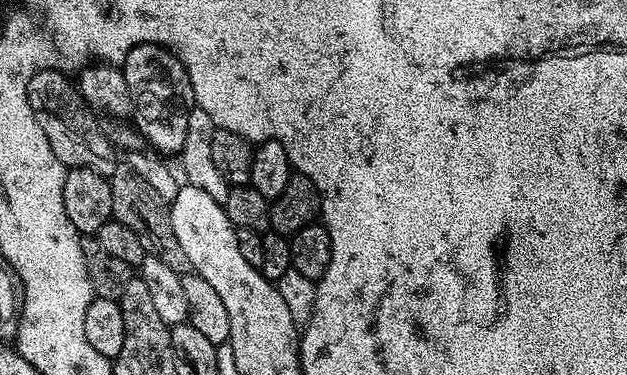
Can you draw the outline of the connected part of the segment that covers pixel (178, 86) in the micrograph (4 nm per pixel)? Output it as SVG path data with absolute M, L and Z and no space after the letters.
M145 43L144 45L136 45L130 50L126 60L120 64L120 70L128 85L128 93L132 97L132 105L134 106L132 115L135 120L138 118L136 126L139 135L149 146L151 143L155 147L153 148L155 152L161 153L163 156L177 156L184 145L184 136L188 133L188 117L195 106L192 85L184 65L180 65L180 61L171 51L157 47L154 43Z

